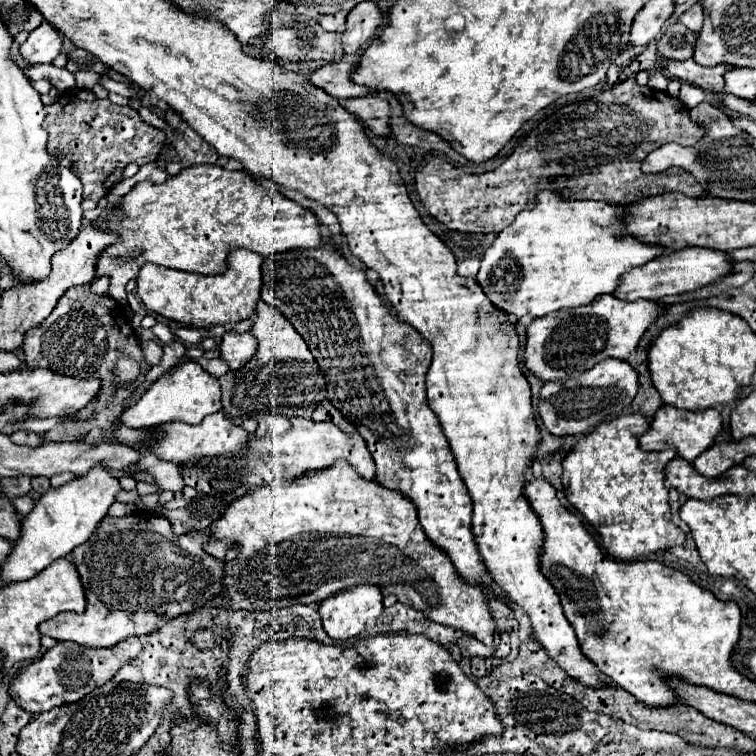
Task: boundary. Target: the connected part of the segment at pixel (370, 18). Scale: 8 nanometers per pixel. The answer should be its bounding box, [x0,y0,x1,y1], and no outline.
[342,2,382,54]

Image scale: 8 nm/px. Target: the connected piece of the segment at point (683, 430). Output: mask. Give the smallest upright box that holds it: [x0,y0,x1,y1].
[640,404,722,462]

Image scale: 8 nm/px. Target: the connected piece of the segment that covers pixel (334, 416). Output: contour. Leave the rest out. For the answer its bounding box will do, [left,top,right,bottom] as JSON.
[312,400,356,434]

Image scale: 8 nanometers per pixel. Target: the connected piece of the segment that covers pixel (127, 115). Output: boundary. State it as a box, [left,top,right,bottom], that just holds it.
[42,90,166,202]

